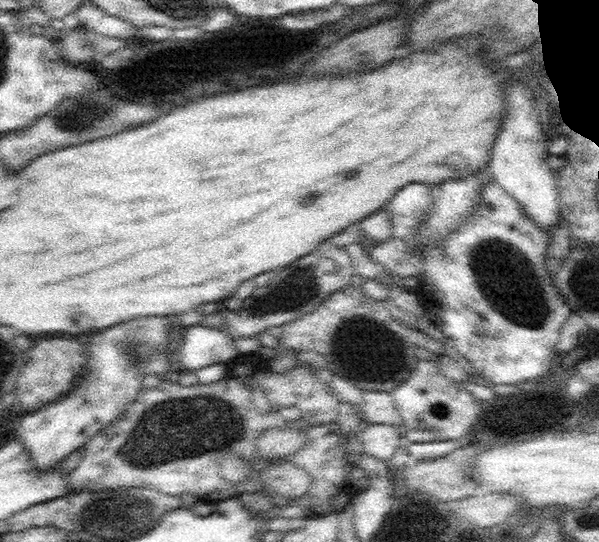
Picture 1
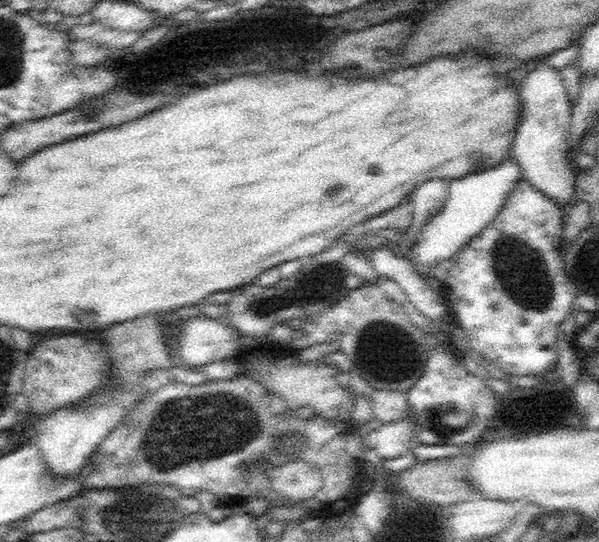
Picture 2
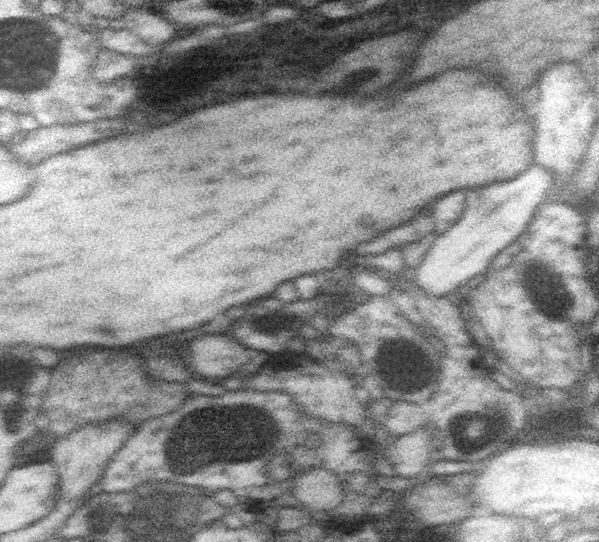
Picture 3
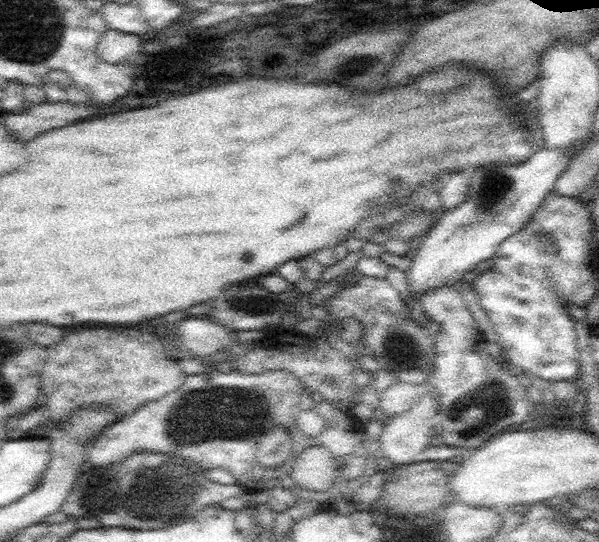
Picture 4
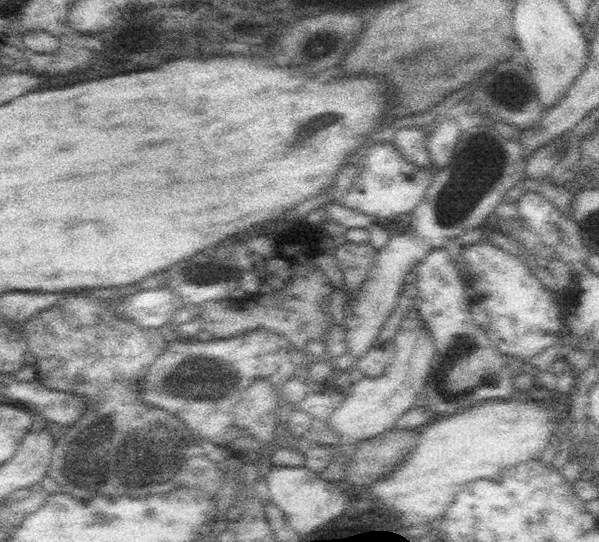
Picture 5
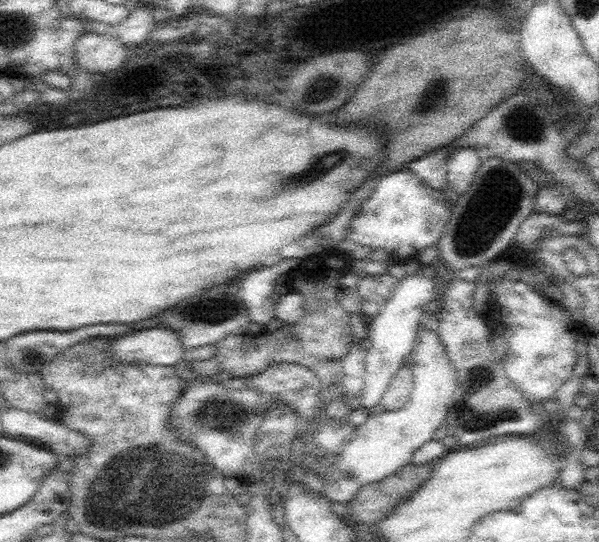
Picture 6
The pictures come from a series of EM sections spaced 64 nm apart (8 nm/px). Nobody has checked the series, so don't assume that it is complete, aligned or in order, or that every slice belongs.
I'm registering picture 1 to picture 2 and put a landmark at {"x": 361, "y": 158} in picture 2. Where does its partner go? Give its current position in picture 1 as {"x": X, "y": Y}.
{"x": 340, "y": 164}

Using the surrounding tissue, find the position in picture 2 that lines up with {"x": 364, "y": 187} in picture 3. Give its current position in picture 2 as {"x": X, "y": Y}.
{"x": 348, "y": 170}

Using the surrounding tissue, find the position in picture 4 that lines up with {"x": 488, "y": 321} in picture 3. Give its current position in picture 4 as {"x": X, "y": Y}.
{"x": 488, "y": 308}

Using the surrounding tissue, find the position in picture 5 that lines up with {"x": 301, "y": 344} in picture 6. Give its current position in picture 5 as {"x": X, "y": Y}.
{"x": 283, "y": 310}

